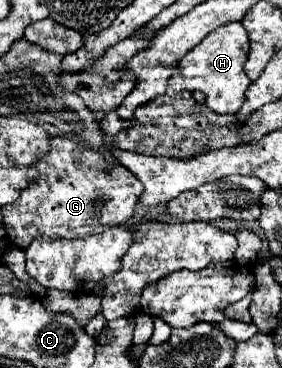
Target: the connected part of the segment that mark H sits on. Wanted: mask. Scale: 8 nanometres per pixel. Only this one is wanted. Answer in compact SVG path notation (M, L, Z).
M242 22L224 24L222 28L216 28L202 40L196 48L186 52L182 60L178 60L176 72L168 80L166 94L178 94L178 92L196 92L200 90L206 96L206 106L212 112L218 114L236 114L244 104L244 92L250 86L250 78L244 72L244 60L246 50L250 42L246 36L246 30L242 28Z

